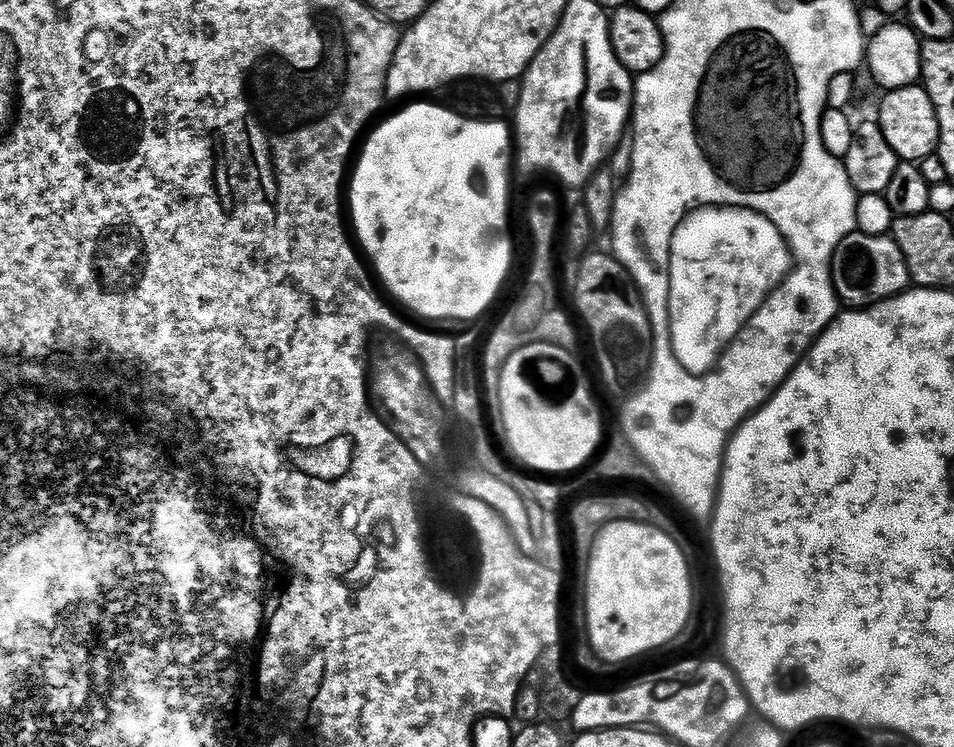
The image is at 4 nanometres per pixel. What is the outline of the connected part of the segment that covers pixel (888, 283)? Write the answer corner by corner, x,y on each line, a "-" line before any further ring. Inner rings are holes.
859,230
845,238
832,255
832,285
848,306
871,306
898,296
909,287
906,258
891,235
871,236

